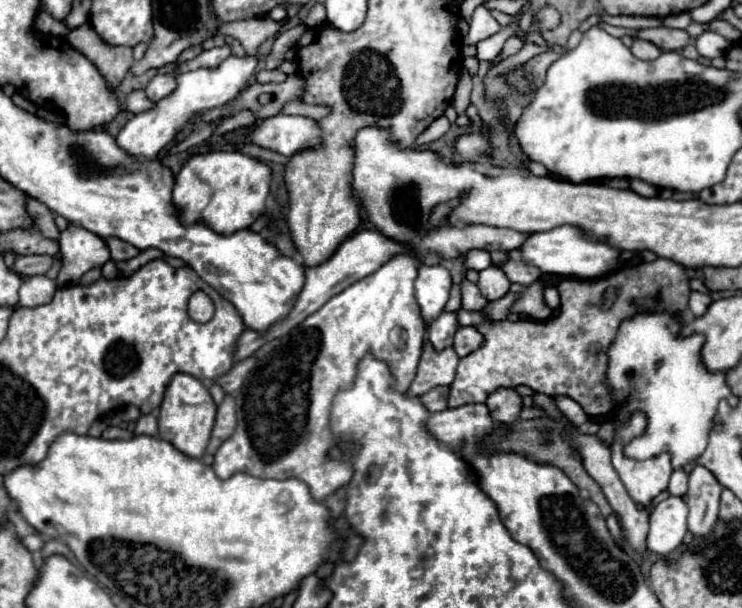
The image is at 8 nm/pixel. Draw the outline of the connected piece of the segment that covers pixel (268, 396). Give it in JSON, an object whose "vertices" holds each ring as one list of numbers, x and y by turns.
{"vertices":[[409,254,393,256,393,258,391,258,387,264,383,264,377,272,373,272,371,276,367,276,367,278,363,278,363,280,351,284,351,286,345,288,341,294,333,296,327,304,323,304,317,312,313,312,311,316,307,316,307,318,305,318,299,326,295,326,287,336,275,340,275,342,273,342,273,348,271,348,269,352,259,354,257,364,255,364,255,368,249,372,249,376,247,376,247,380,245,380,243,388,233,394,233,398,235,398,235,402,237,402,237,430,235,430,235,434,233,434,229,440,225,440,225,442,221,444,221,448,215,452,213,470,215,470,215,474,217,474,219,478,229,478,229,476,233,476,235,472,245,472,245,474,251,474,251,476,257,476,257,478,277,478,277,480,297,478,297,480,303,480,303,482,309,486,311,496,313,496,313,500,317,500,317,502,321,502,323,498,327,498,329,494,333,494,337,488,349,484,349,480,351,480,351,476,353,476,351,464,349,464,347,460,329,460,329,458,327,458,329,450,331,450,331,448,335,446,335,442,337,442,335,436,333,436,331,430,329,430,331,402,333,402,333,396,335,396,339,390,349,388,349,386,353,384,355,374,357,374,357,362,359,362,367,352,373,352,377,358,389,362,391,372,393,372,395,380,397,380,395,386,397,386,401,392,405,392,405,390,411,386,411,382,413,382,413,378,415,378,415,372,417,372,417,362,419,362,419,356,421,356,421,348,423,348,423,344,425,344,425,324,423,324,421,310,419,310,417,300,415,300,415,278,417,278,419,264,421,264,421,258,417,258,417,256,409,256]]}

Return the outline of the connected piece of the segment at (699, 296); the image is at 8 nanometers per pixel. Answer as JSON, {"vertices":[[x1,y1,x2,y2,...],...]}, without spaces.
{"vertices":[[691,292,691,296,689,296,689,310,693,312,693,316,705,314,705,294,703,292]]}

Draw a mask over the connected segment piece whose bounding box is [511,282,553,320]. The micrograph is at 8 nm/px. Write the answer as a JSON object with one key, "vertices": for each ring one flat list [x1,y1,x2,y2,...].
{"vertices":[[539,282,525,288,523,296,513,304,511,312,527,314,533,320,549,320,553,316,553,310,543,302,543,286]]}

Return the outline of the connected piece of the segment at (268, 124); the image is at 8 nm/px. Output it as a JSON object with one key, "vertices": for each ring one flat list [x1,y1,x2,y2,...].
{"vertices":[[277,114,271,118,257,120,257,124,251,128,247,136,249,142,261,148,279,152,283,156,293,156,303,148,317,146,321,142,319,134,321,130,311,118]]}

